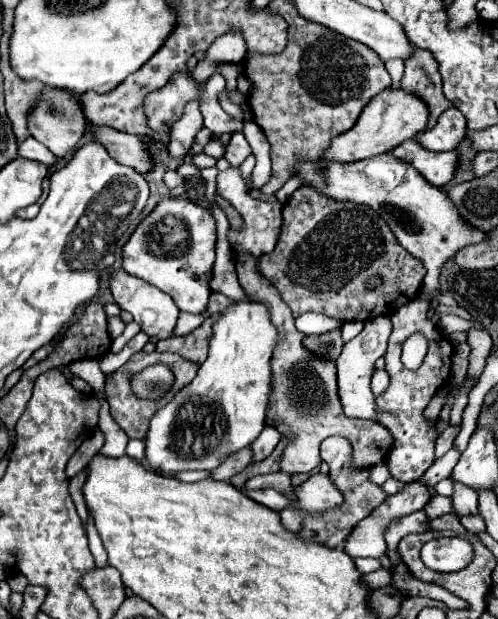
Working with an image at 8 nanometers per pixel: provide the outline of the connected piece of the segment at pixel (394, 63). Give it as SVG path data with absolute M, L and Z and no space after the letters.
M388 59L386 69L392 75L392 87L400 87L400 79L402 79L402 73L404 73L402 59Z

